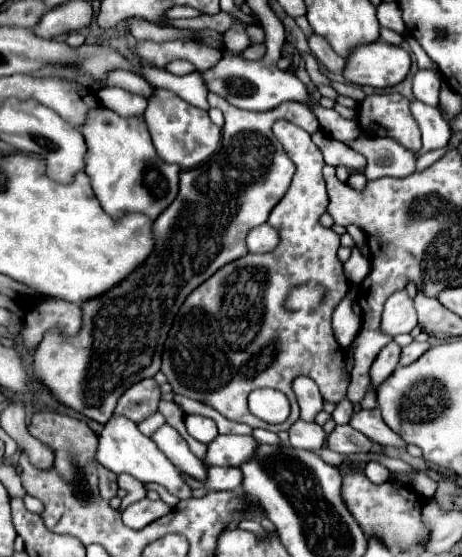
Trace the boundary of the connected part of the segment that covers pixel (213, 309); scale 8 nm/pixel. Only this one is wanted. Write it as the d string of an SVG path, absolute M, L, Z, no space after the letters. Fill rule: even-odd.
M277 121L273 125L273 133L281 141L281 145L285 147L291 161L297 165L297 173L295 173L287 193L273 207L273 211L267 219L267 223L279 231L281 241L273 251L255 253L255 255L247 253L245 257L227 263L225 267L215 271L203 285L199 285L185 299L185 303L181 305L179 313L173 319L173 325L171 325L167 341L165 341L161 371L167 377L173 393L203 401L205 405L219 411L223 417L229 417L237 423L247 423L251 427L263 427L273 433L279 433L279 431L289 431L289 427L297 421L297 401L295 401L295 395L291 389L291 381L297 375L312 378L317 383L322 397L327 397L333 403L339 403L347 393L349 377L343 375L343 369L345 369L343 351L333 335L331 313L335 311L337 303L349 291L349 283L343 275L343 265L337 257L339 235L335 231L319 225L319 217L325 213L327 203L329 203L325 181L321 175L325 161L323 161L319 147L311 141L311 135L307 131L303 131L301 127L297 127L289 121ZM305 281L321 283L327 289L327 297L315 313L303 315L301 321L293 321L293 313L289 313L283 307L283 301L295 285L301 285ZM259 387L271 387L271 389L283 391L287 395L287 399L291 403L291 415L285 423L271 425L271 423L265 423L249 413L247 395Z

